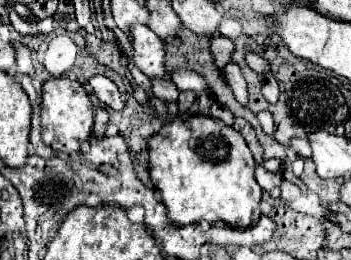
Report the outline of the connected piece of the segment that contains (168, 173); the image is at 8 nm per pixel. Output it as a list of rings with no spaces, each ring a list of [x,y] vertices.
[[[188,116],[176,118],[174,122],[162,126],[158,134],[148,138],[150,150],[150,178],[154,186],[162,194],[162,202],[168,208],[168,218],[178,228],[188,224],[200,224],[202,220],[208,224],[216,224],[222,220],[226,226],[232,228],[250,228],[254,224],[256,208],[260,206],[262,188],[256,182],[256,160],[252,158],[250,148],[246,146],[244,138],[224,122],[208,116]]]

